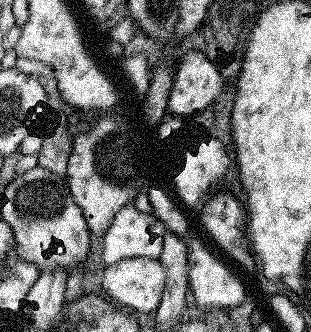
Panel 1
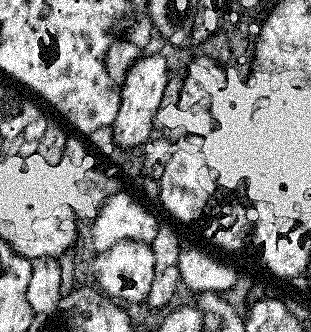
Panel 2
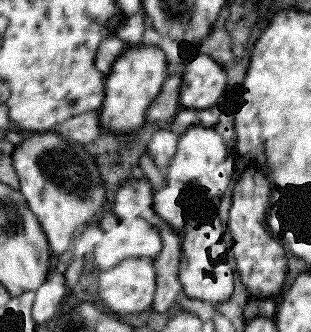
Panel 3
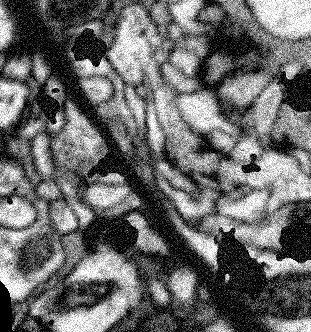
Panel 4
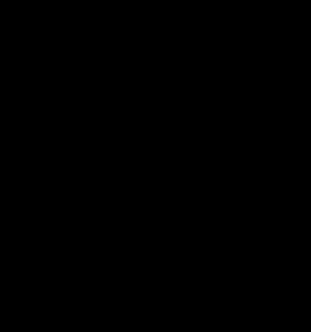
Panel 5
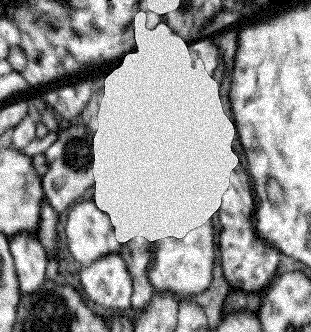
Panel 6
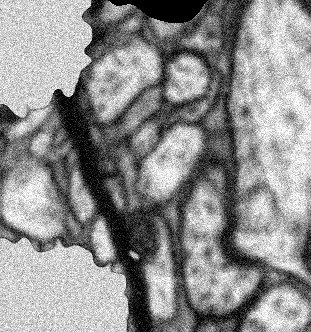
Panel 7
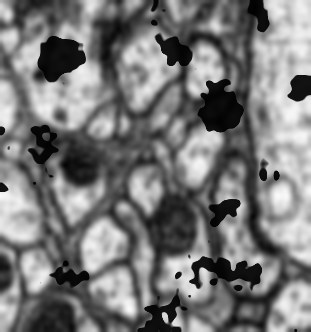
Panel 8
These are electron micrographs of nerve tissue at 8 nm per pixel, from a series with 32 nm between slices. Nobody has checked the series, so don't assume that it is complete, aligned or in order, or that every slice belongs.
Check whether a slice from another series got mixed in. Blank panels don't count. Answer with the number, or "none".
4

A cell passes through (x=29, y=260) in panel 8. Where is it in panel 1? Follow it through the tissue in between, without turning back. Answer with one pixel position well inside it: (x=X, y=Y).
(x=46, y=300)

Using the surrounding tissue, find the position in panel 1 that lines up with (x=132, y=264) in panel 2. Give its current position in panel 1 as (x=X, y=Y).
(x=141, y=277)

